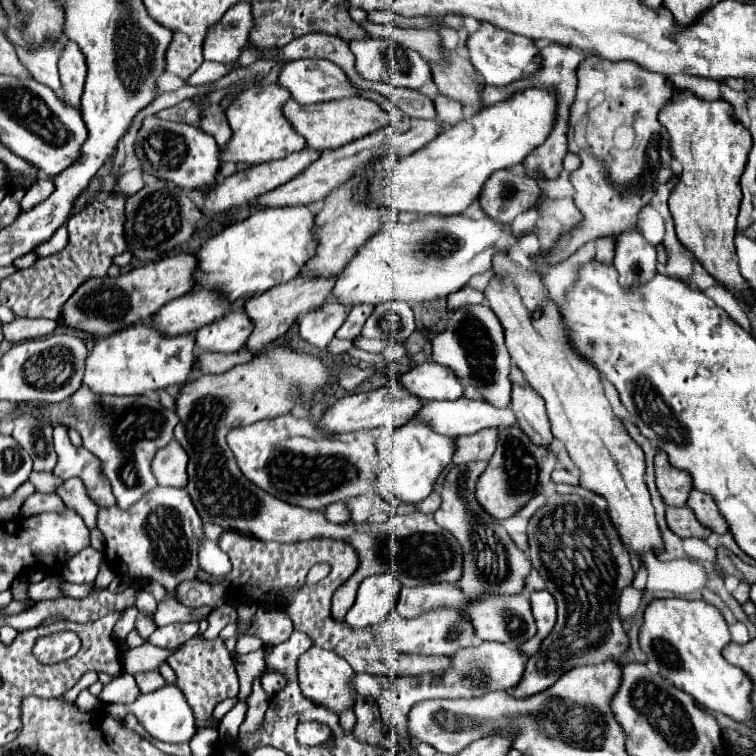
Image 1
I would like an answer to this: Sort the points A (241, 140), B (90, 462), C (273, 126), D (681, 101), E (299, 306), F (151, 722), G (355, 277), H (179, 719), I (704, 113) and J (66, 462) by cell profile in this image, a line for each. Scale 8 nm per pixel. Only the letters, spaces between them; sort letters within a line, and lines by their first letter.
A C
B J
D I
E
F H
G

